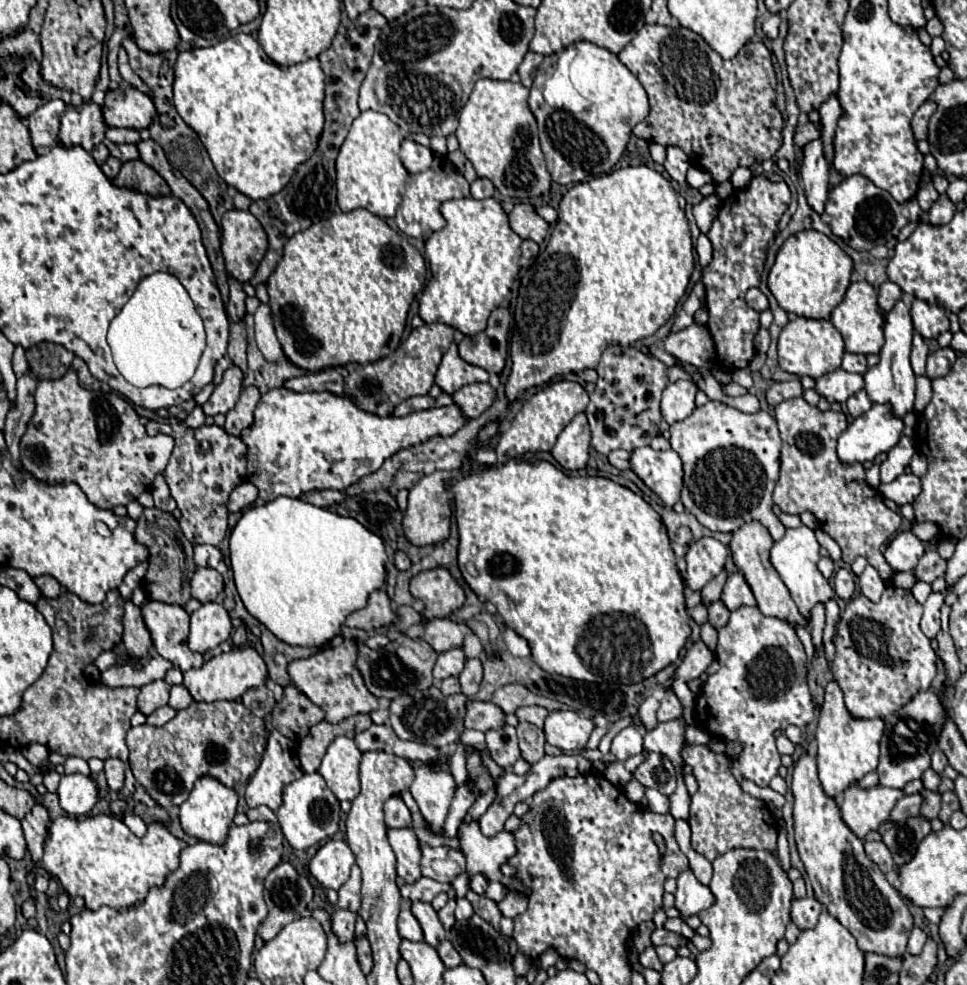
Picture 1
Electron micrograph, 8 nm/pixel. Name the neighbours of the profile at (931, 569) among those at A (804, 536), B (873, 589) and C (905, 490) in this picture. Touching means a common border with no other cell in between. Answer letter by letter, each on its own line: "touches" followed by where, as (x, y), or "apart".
A: apart
B: apart
C: apart

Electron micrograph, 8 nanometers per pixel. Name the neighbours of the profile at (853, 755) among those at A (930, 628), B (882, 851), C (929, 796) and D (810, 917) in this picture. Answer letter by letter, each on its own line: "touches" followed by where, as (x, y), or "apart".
A: apart
B: apart
C: apart
D: apart

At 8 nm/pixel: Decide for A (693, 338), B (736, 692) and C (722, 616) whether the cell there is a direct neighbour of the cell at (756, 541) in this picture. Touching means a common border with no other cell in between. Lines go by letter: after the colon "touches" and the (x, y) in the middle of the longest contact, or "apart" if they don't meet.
A: apart
B: touches (773, 616)
C: apart

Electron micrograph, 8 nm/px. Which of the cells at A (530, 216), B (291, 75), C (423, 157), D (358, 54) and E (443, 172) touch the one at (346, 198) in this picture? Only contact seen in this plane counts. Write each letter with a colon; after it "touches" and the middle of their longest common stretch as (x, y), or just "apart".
A: apart
B: apart
C: touches (400, 158)
D: touches (337, 157)
E: touches (401, 195)

